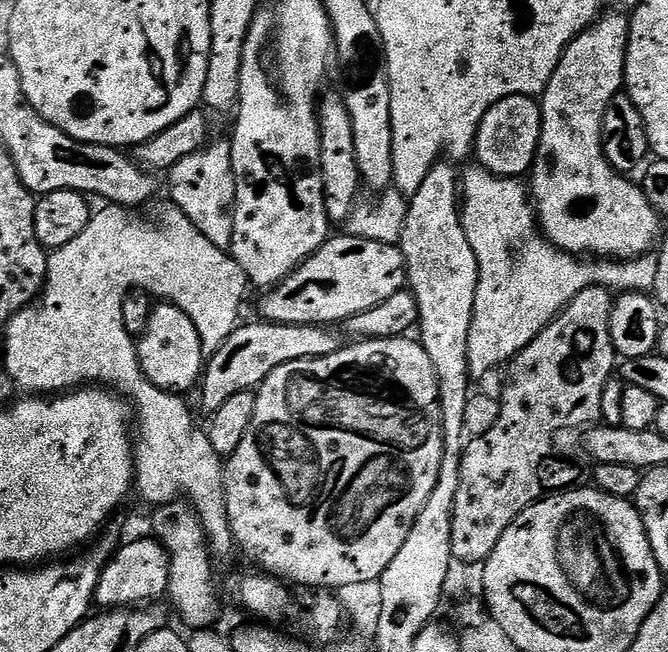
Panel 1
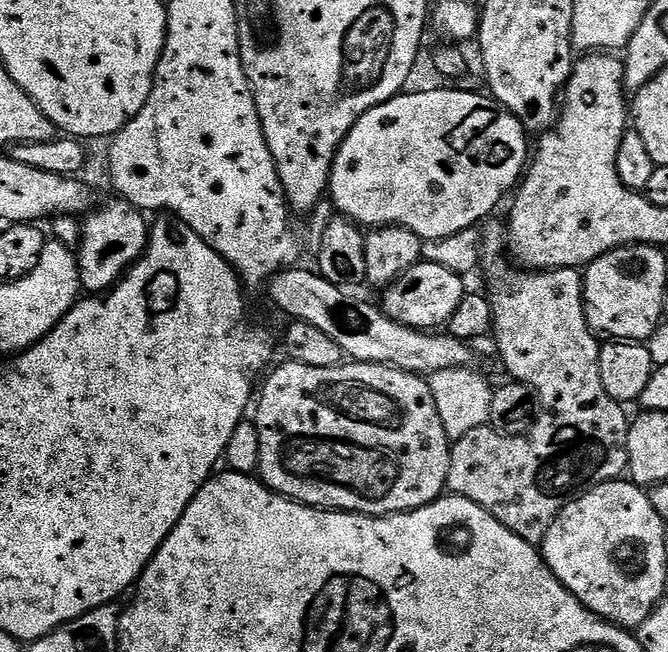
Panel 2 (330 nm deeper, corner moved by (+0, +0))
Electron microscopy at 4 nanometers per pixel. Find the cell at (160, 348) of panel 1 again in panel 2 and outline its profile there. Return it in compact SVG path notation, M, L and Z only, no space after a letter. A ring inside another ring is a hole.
M115 198L100 209L87 213L84 233L80 236L78 259L80 261L80 286L85 293L103 294L115 288L120 277L143 256L148 249L149 221L141 209L126 199Z

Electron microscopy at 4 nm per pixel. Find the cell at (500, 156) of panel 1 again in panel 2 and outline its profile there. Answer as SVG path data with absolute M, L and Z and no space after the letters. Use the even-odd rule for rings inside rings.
M432 88L429 92L405 91L403 94L394 97L393 100L386 101L385 104L374 106L350 130L348 137L340 143L340 148L336 152L336 160L332 164L332 177L328 179L328 192L332 200L336 203L335 211L341 216L347 216L349 220L355 220L357 224L365 229L383 228L385 226L395 226L405 228L420 236L421 241L430 241L450 238L467 228L476 228L481 222L487 221L488 216L500 204L500 199L517 187L522 173L530 160L530 148L528 152L529 133L503 108L497 100L493 100L491 95L483 94L479 96L476 92L455 92L452 88Z

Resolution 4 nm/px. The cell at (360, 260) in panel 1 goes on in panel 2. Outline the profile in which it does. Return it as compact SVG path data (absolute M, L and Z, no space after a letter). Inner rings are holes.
M427 262L415 264L383 289L384 304L382 303L382 310L390 319L411 328L443 329L448 323L450 314L454 314L454 310L458 310L458 302L462 302L466 291L464 282L466 280L463 275L447 269L446 266Z

